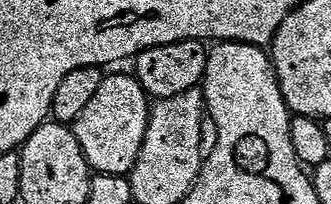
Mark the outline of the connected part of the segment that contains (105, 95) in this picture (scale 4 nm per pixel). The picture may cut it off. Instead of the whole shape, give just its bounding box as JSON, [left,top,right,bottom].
[72,73,152,176]

